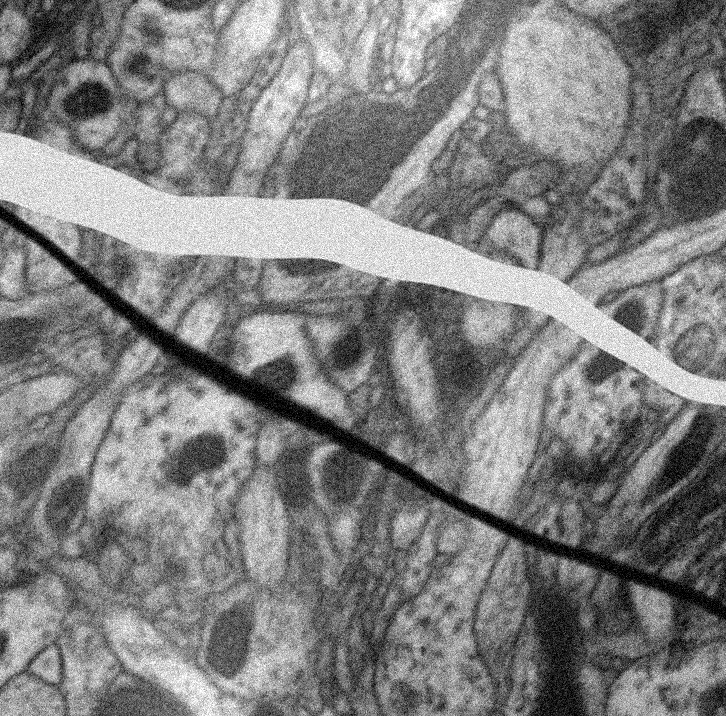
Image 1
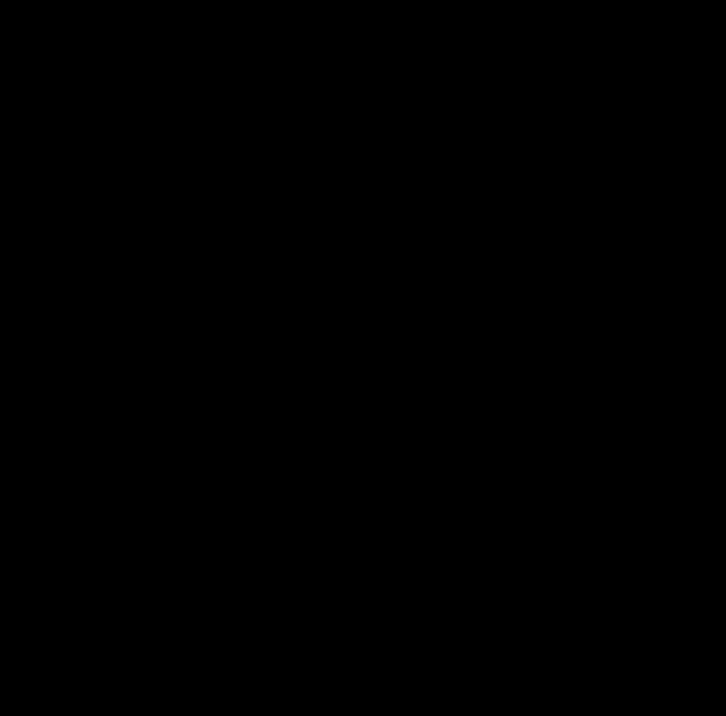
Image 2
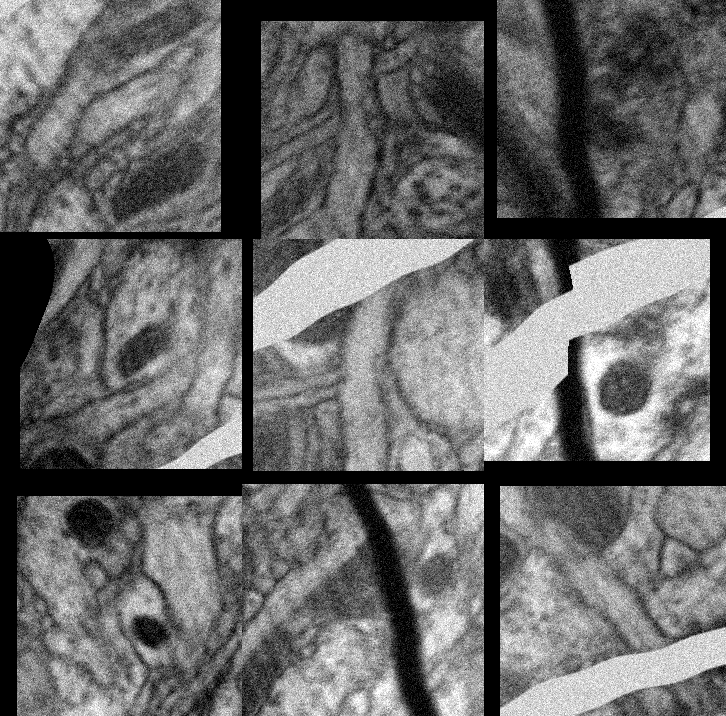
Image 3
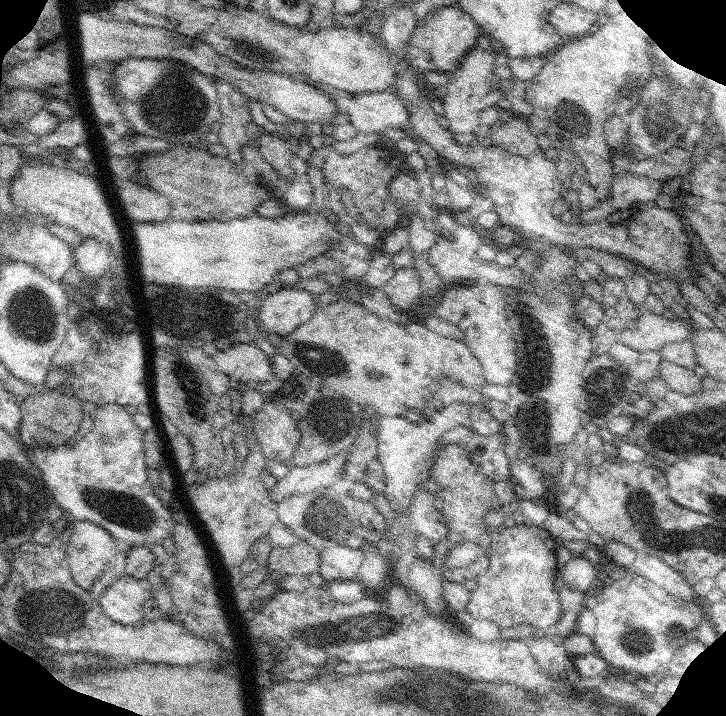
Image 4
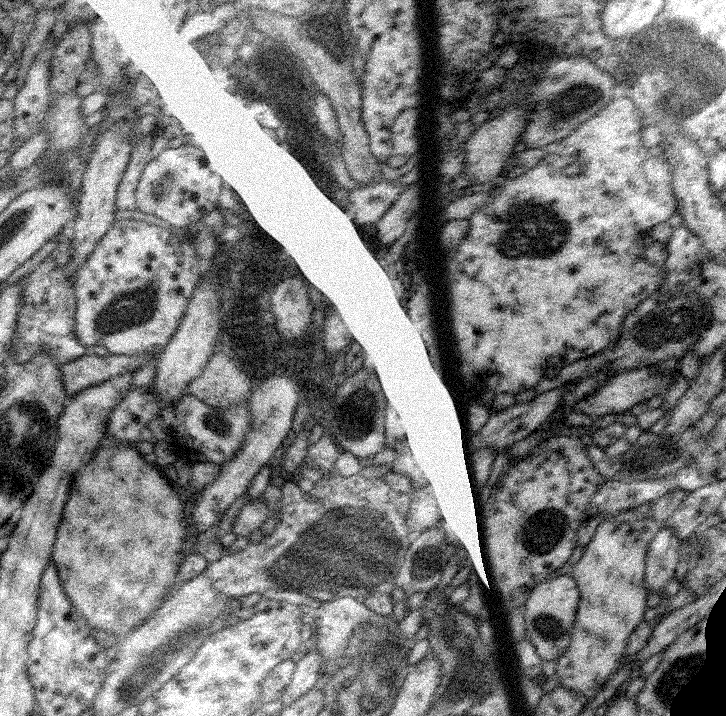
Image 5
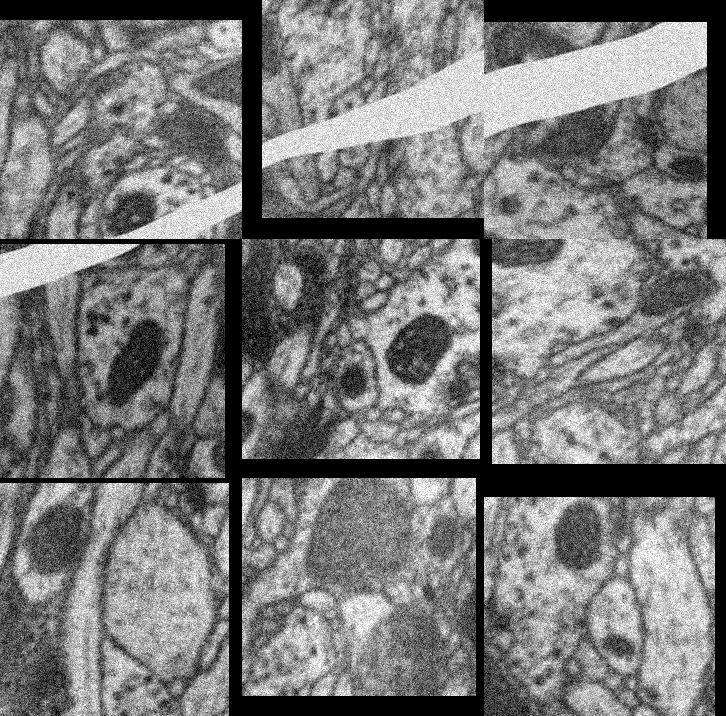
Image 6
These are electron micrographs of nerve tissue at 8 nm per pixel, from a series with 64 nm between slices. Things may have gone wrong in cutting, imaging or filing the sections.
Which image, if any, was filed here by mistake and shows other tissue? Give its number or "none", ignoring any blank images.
4

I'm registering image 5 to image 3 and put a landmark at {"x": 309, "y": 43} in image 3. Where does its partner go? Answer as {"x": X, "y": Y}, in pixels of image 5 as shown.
{"x": 63, "y": 28}

